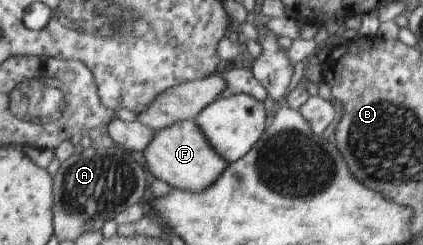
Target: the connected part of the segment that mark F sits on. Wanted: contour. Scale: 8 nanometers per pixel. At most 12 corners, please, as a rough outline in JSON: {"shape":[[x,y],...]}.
{"shape":[[194,121],[153,133],[148,172],[202,193],[227,168]]}

